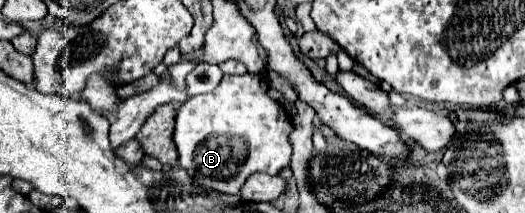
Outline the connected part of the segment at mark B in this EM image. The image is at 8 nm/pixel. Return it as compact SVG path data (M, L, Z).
M225 74L221 84L209 92L191 96L177 112L173 142L179 154L179 168L187 170L187 174L203 188L221 192L221 194L239 194L245 180L255 172L265 174L279 174L291 160L291 144L287 140L289 132L293 130L291 118L287 110L267 96L267 82L255 74L243 76L229 76Z

